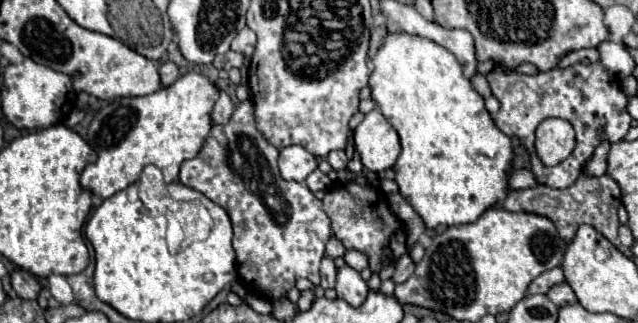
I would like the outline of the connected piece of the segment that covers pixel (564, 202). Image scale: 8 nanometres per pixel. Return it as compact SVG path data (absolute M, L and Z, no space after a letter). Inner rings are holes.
M581 170L579 178L563 190L557 190L557 188L551 188L545 184L535 184L525 190L511 190L509 196L505 198L503 206L511 212L533 212L533 214L547 216L549 220L553 220L553 224L557 226L557 230L565 242L569 242L573 238L573 234L581 222L595 226L607 240L615 242L617 226L619 226L619 218L617 218L619 202L621 202L621 190L619 190L619 184L611 176L607 176L607 174L591 176L585 170Z

